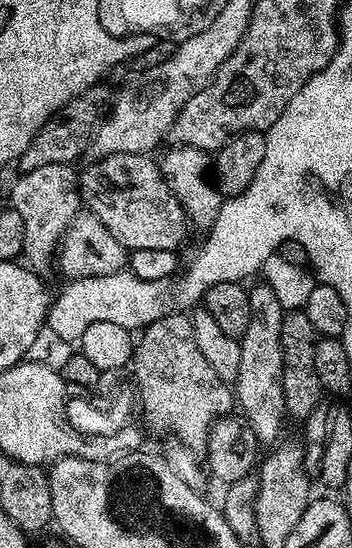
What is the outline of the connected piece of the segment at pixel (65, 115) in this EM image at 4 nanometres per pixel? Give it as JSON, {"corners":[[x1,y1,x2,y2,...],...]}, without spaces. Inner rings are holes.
{"corners":[[96,85,88,87,85,93,78,95,73,101,69,101,56,111,53,118,40,129,33,137,31,144,25,149,25,153,19,156,17,167,20,172,41,169,41,165,50,163,74,164,74,159,79,159,84,154,88,154,91,141,95,137,95,130,108,110,113,99,112,88]]}

